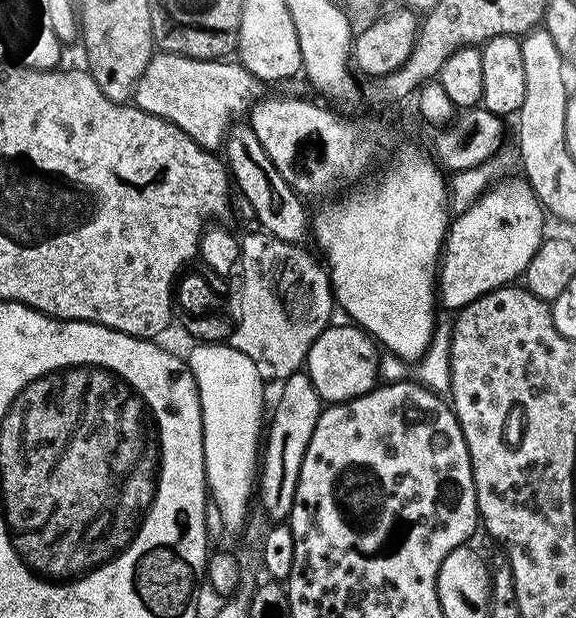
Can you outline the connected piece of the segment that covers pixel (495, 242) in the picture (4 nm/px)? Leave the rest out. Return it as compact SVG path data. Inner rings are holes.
M498 181L487 189L466 211L461 212L449 224L446 241L438 264L436 276L436 295L450 313L457 313L472 301L484 297L484 293L495 291L497 287L505 287L521 280L528 269L528 261L536 257L536 249L540 249L544 232L542 232L542 215L544 208L534 196L530 184L525 181Z

